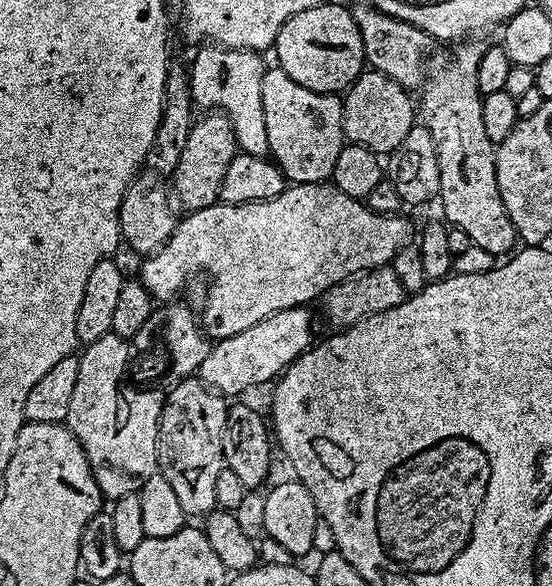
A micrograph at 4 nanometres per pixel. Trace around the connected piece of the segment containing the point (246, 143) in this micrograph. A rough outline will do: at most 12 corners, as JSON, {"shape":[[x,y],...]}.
{"shape":[[204,44],[191,99],[224,113],[236,146],[267,146],[265,64],[253,49]]}

